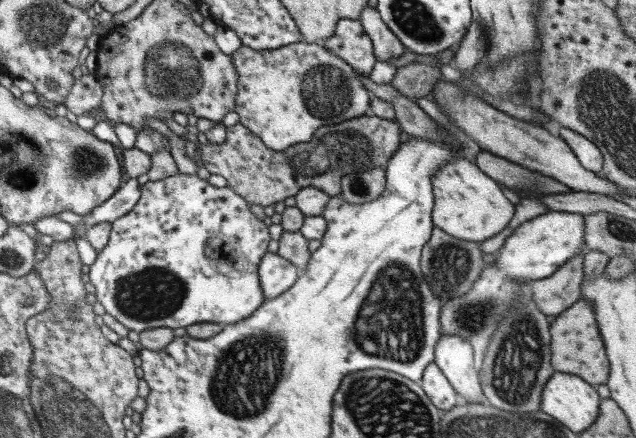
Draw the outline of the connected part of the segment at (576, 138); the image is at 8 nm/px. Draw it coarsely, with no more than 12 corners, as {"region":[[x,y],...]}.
{"region":[[565,127],[559,135],[581,166],[601,173],[603,155],[583,134]]}

